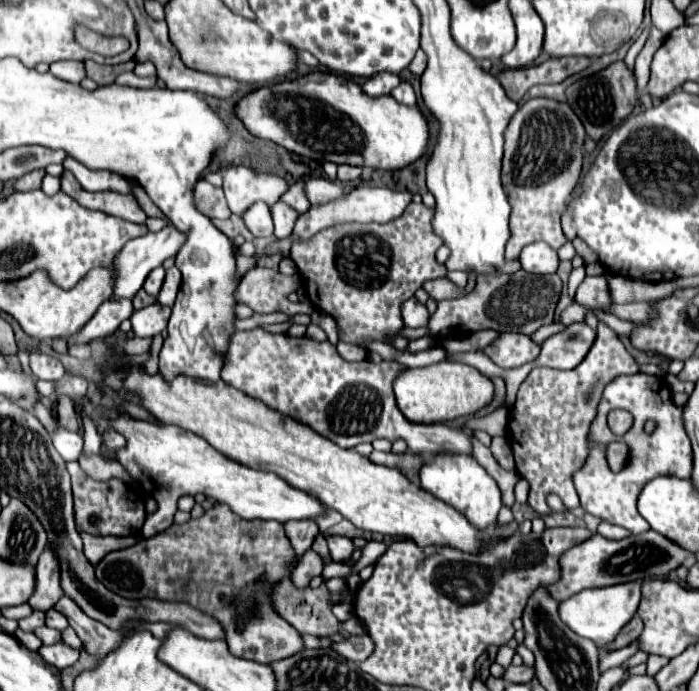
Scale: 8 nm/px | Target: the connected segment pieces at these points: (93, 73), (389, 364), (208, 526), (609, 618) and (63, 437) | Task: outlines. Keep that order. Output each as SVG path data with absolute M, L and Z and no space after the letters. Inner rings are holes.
M135 59L121 63L121 65L99 65L95 61L85 61L87 67L87 77L93 79L97 85L109 85L117 79L117 75L121 75L123 71L133 71L133 67L137 65Z
M251 329L233 335L221 379L249 397L265 401L267 407L301 421L343 449L375 439L403 439L409 451L421 455L439 451L471 453L471 441L465 431L441 423L411 423L403 417L393 397L393 377L399 371L403 371L403 365L395 361L383 361L379 365L367 359L349 363L339 357L329 341Z
M215 503L199 519L189 519L183 525L171 525L159 535L141 539L129 549L105 555L95 565L95 575L109 591L125 599L157 597L165 601L183 601L199 607L201 611L207 611L215 619L221 619L221 625L227 633L227 645L233 655L269 665L287 659L289 655L295 655L303 649L299 633L271 609L269 601L269 587L273 587L281 577L287 575L285 569L289 565L289 559L293 559L293 549L289 547L289 539L281 523L259 519L245 521L223 503Z
M623 583L623 585L611 585L611 587L601 587L601 589L585 589L565 601L559 603L559 615L567 627L571 627L573 633L591 639L597 643L597 647L611 643L617 633L621 631L623 625L631 621L631 617L637 611L641 599L641 583Z
M57 425L57 429L53 431L51 435L53 439L53 445L55 449L59 451L59 455L65 459L65 461L75 461L83 449L83 439L79 433L75 431L69 431L61 425Z

